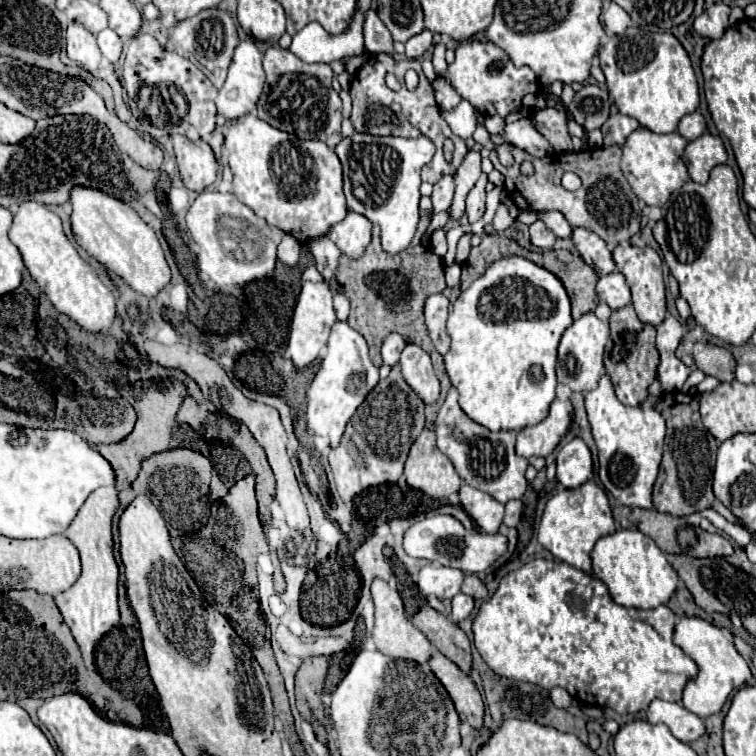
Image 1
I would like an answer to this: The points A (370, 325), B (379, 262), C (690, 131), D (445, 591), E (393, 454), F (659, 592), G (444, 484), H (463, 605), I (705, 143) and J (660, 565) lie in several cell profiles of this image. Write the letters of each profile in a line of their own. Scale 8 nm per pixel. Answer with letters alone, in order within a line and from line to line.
A B
C
D
E
F J
G
H
I

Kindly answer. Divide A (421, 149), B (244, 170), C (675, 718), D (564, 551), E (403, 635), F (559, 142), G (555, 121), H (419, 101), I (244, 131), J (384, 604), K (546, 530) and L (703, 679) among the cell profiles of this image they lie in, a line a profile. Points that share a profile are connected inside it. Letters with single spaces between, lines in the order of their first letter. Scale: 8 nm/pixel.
A
B I
C
D K
E J
F G
H
L

